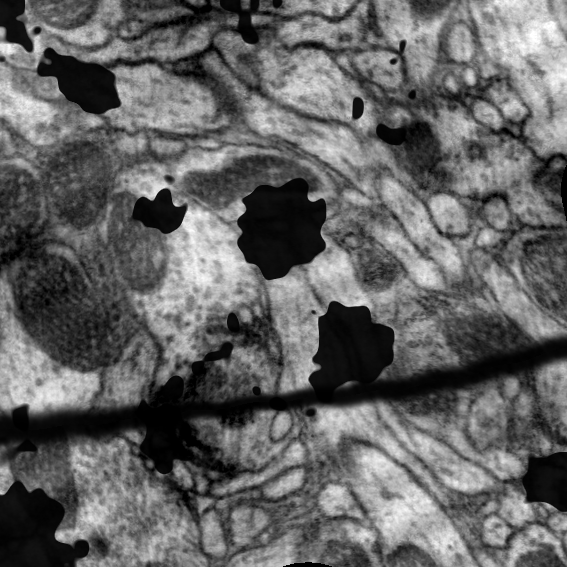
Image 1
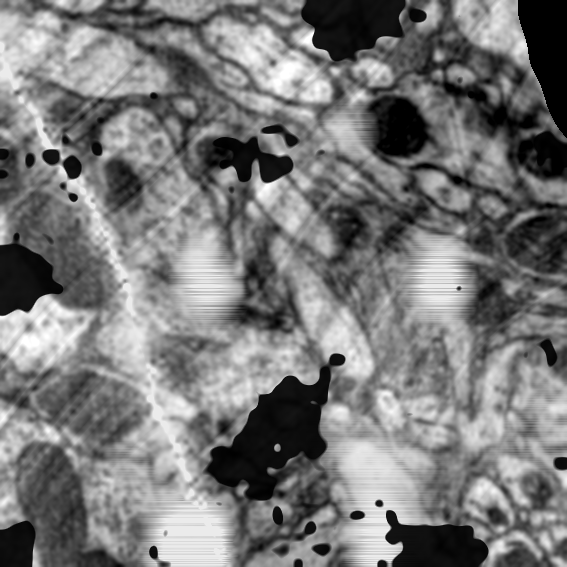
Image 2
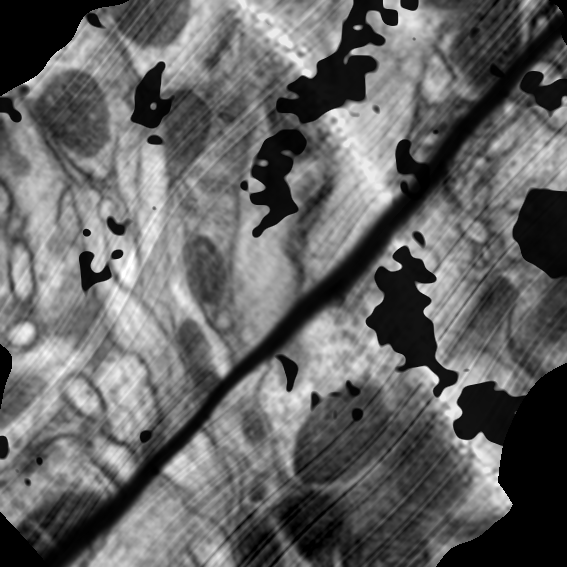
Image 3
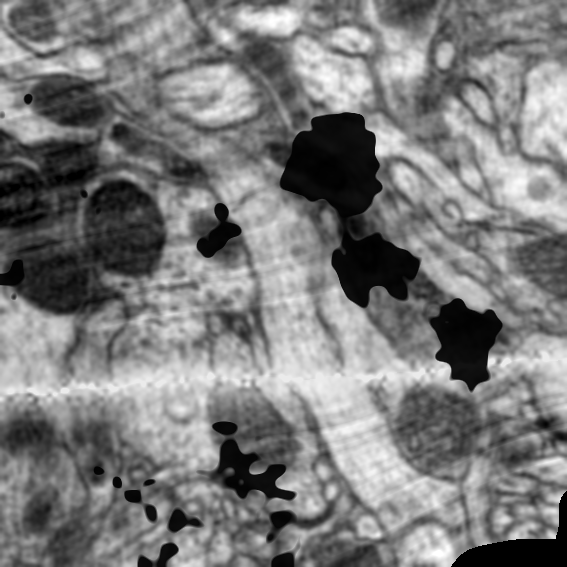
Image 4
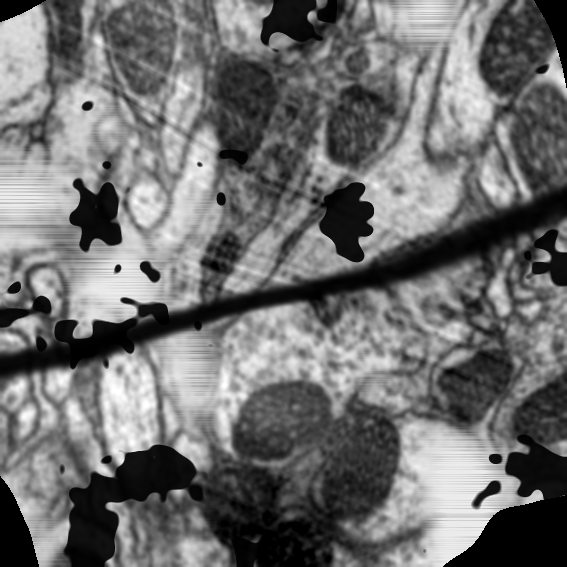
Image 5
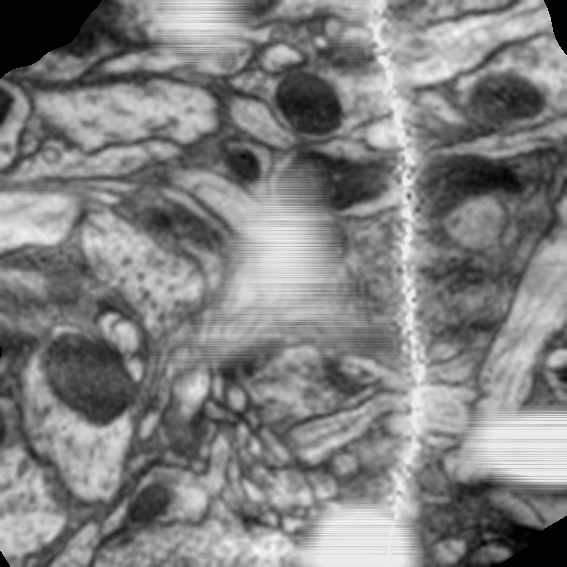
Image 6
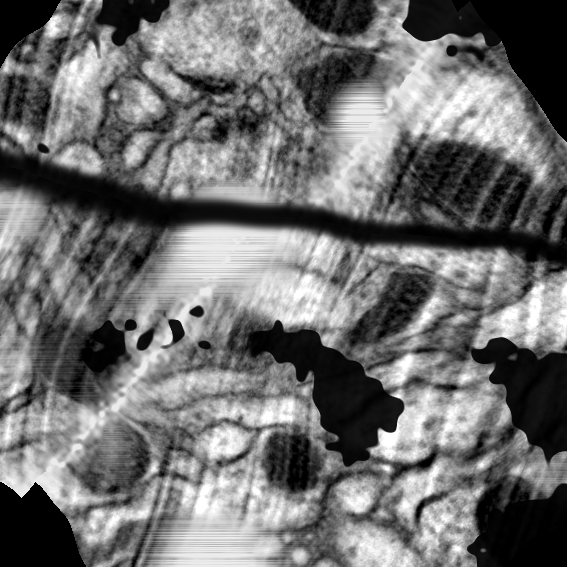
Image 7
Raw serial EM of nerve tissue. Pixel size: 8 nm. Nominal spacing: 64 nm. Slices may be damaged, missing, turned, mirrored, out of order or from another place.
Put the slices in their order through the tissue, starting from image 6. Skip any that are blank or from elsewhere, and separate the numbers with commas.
6, 2, 7, 1, 5, 3, 4

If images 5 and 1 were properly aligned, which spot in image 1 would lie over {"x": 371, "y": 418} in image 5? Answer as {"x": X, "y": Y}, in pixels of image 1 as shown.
{"x": 112, "y": 347}

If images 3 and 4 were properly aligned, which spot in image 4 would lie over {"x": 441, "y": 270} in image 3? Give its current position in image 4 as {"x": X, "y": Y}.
{"x": 160, "y": 412}

